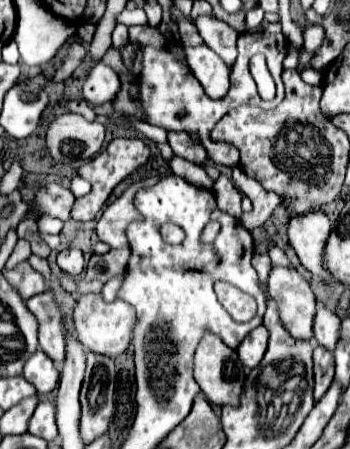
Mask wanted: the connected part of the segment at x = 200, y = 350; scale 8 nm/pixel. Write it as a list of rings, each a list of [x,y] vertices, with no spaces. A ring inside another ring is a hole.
[[[205,334],[195,352],[195,382],[199,384],[205,398],[215,406],[239,406],[239,398],[243,392],[245,372],[243,364],[235,350],[227,348],[223,340],[213,334]]]

